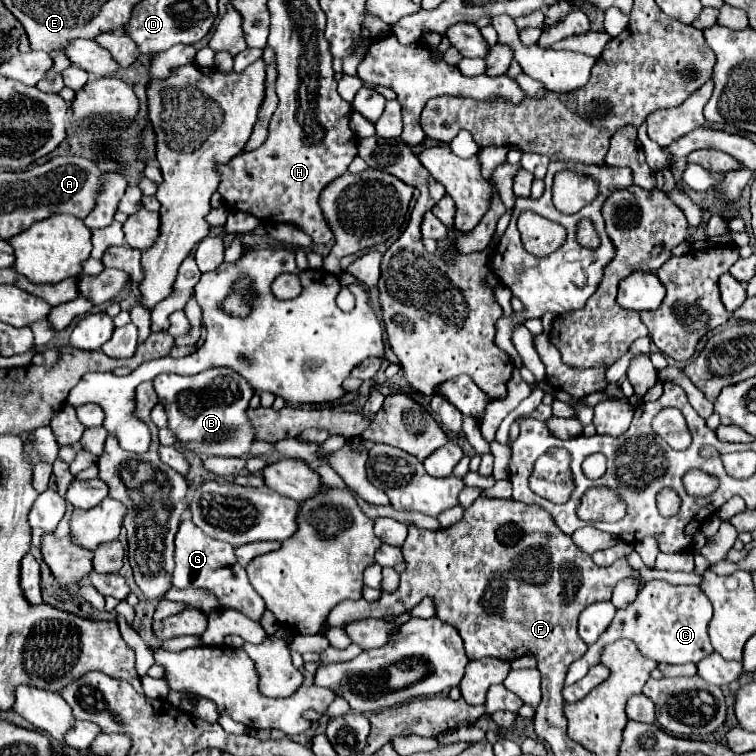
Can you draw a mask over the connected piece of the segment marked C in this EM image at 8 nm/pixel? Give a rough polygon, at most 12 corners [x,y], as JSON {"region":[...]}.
{"region":[[651,579],[565,685],[631,639],[657,663],[699,663],[715,651],[711,601],[697,585]]}

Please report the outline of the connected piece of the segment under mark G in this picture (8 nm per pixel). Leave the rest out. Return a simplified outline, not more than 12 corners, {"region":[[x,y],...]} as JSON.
{"region":[[191,519],[175,535],[173,587],[209,589],[255,621],[265,611],[229,543]]}

